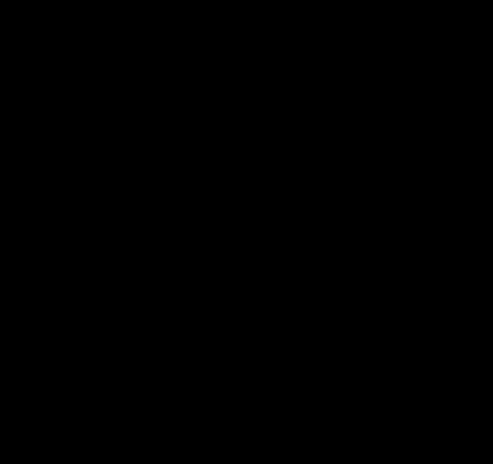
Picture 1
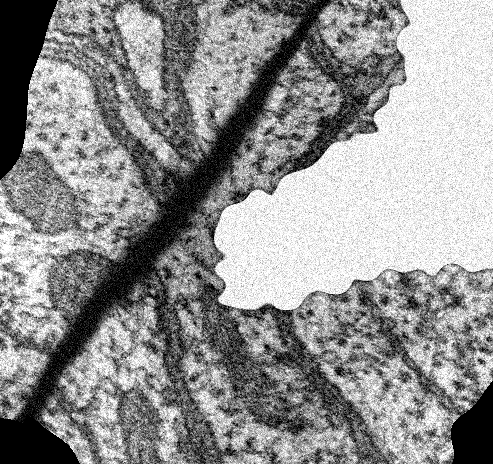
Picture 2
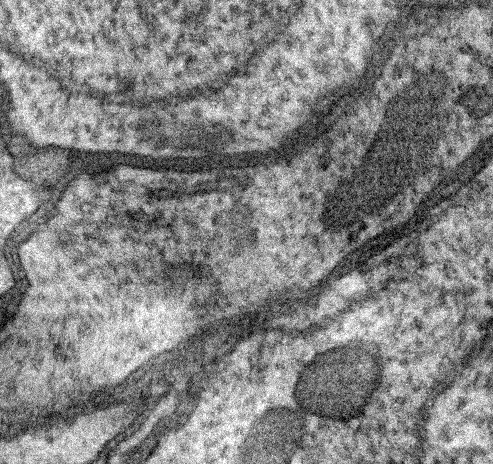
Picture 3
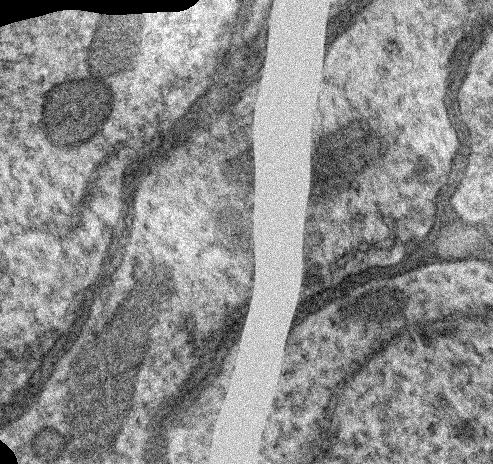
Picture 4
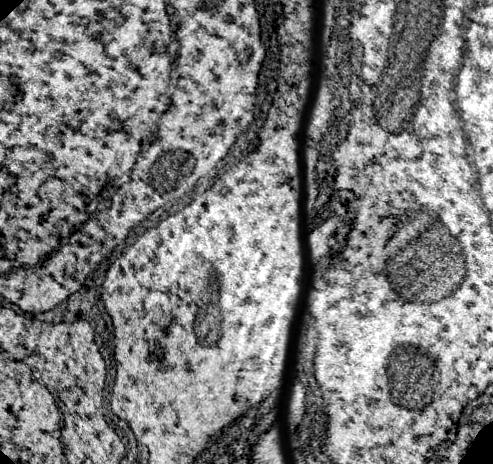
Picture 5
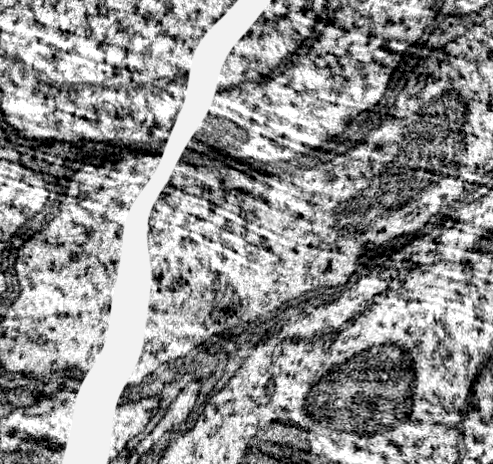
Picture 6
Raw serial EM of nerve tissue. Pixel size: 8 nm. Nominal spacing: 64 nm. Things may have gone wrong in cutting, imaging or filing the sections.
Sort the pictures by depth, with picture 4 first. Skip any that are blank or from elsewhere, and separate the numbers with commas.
4, 3, 6, 2, 5

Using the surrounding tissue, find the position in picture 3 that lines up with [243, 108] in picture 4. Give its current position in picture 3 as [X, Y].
[189, 327]

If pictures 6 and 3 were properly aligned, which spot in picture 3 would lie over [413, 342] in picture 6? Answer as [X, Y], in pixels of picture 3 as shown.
[389, 339]

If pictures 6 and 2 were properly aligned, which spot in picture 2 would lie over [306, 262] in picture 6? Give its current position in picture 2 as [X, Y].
[187, 241]

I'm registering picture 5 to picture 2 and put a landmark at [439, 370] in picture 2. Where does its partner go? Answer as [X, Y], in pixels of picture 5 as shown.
[142, 14]

